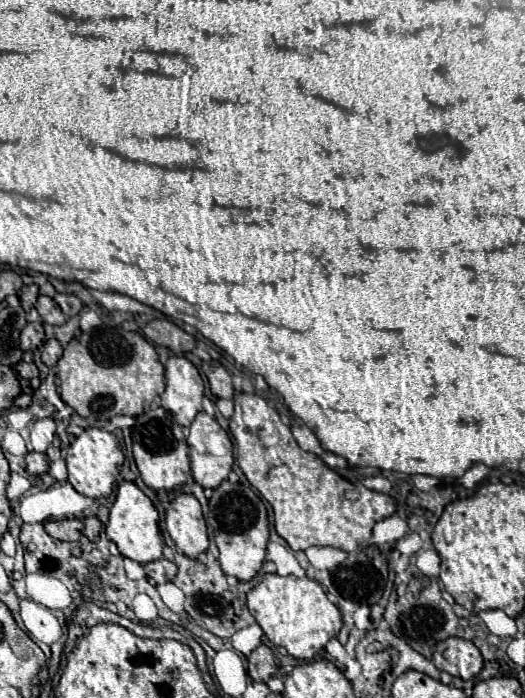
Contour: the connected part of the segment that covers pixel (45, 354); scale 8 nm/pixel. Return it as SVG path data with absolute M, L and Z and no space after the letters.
M48 339L44 343L44 349L42 349L42 361L48 367L54 367L60 357L62 357L62 345L58 343L58 339Z

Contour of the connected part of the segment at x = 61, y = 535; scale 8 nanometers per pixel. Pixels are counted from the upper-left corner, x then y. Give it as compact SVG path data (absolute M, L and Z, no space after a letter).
M62 519L62 521L46 521L44 529L50 537L60 541L78 541L84 531L82 519Z

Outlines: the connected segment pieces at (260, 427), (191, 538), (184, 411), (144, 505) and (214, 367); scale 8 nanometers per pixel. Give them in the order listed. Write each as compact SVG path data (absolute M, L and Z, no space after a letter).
M236 393L234 395L234 415L230 417L228 431L235 443L236 460L250 485L254 485L262 497L274 509L276 533L294 549L308 549L312 545L330 545L342 551L354 551L358 547L368 547L372 537L372 527L384 517L396 513L396 503L390 495L366 489L362 483L350 483L336 471L324 465L320 457L300 449L288 425L280 421L274 407L266 403L264 397L256 393Z
M178 493L166 509L166 529L174 543L188 555L198 557L208 549L208 533L200 503L190 493Z
M170 357L166 363L166 391L160 395L162 407L168 409L174 419L188 427L196 413L202 411L204 381L198 369L186 357Z
M122 481L118 485L118 495L110 509L110 521L106 525L106 535L110 537L110 541L118 545L118 551L124 557L130 557L142 565L162 557L164 537L158 525L158 511L154 503L150 501L150 497L132 481Z
M204 363L204 373L208 377L208 383L210 383L210 389L216 397L222 397L222 399L232 399L234 395L234 387L232 387L232 377L230 373L220 365L220 363Z

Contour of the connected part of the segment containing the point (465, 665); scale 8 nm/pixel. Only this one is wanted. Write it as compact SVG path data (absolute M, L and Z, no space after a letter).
M448 637L436 645L432 655L432 663L454 677L462 677L464 681L476 677L482 669L482 655L478 647L460 637Z

